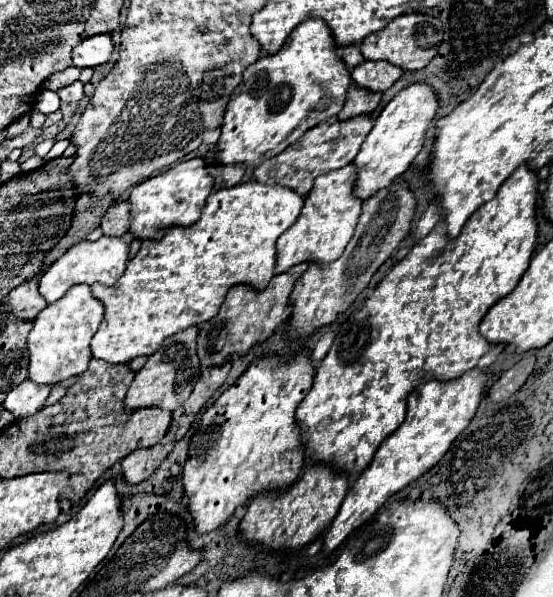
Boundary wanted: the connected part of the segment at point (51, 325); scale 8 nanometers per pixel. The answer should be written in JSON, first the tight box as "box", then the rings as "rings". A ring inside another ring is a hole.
{"box":[28,284,104,384],"rings":[[[78,284],[66,292],[64,298],[48,304],[34,320],[34,328],[28,334],[28,352],[30,352],[30,380],[36,384],[58,384],[66,378],[80,376],[86,372],[92,358],[90,340],[96,334],[104,318],[104,306],[100,300],[94,300],[86,284]]]}

